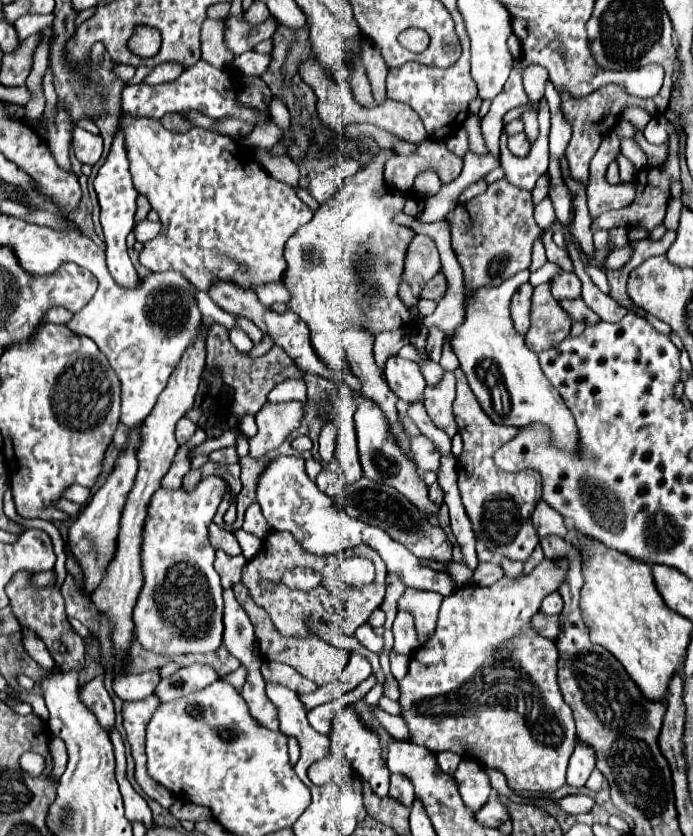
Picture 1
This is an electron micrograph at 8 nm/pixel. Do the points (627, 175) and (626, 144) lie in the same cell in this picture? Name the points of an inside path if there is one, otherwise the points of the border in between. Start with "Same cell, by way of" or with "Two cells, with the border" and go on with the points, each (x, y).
Two cells, with the border (620, 154), (627, 157), (639, 171)

